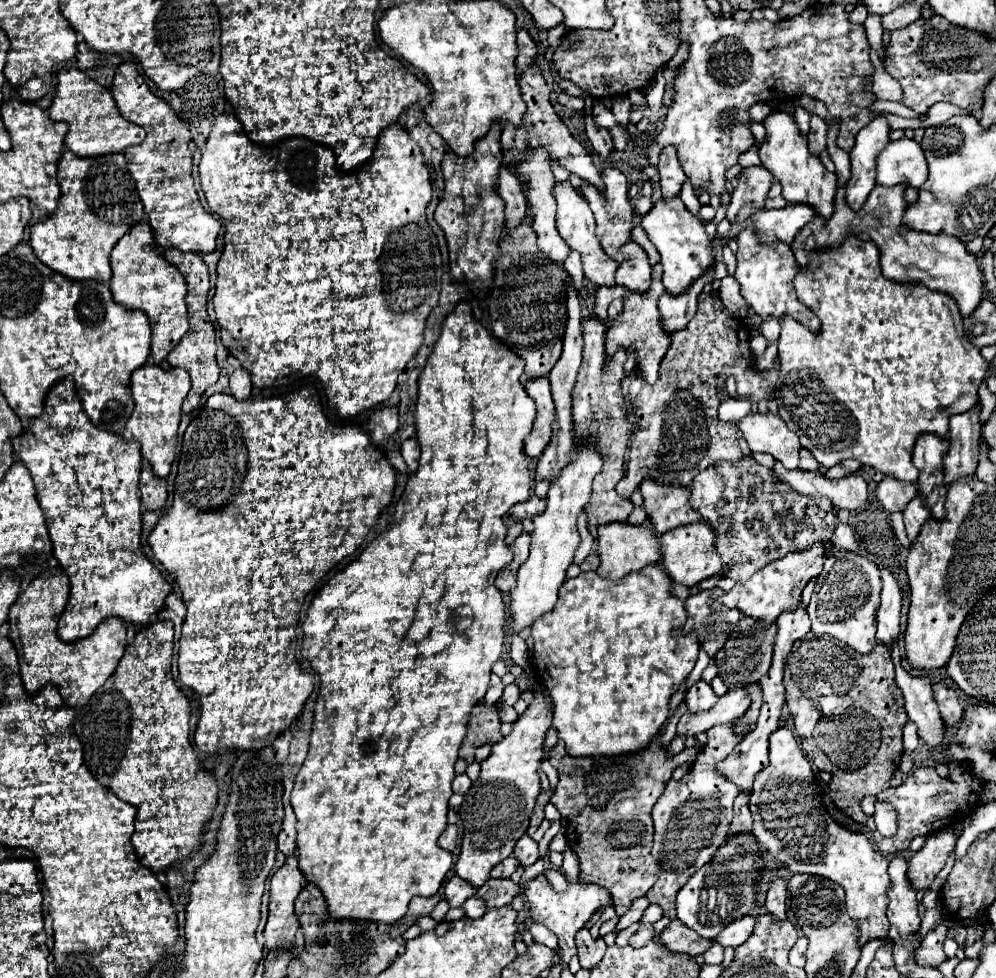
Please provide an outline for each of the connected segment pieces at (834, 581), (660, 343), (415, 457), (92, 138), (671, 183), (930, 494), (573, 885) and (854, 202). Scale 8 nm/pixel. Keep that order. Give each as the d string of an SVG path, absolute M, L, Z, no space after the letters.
M833 552L825 558L823 572L815 584L811 602L807 606L815 634L829 634L851 646L857 654L867 654L877 644L875 638L875 612L879 608L881 580L877 576L877 564L849 552Z
M655 264L653 266L653 280L651 280L649 290L643 292L643 294L629 292L625 296L623 316L619 316L617 320L613 320L611 326L609 326L609 332L607 332L607 354L611 356L621 346L623 348L635 348L635 352L637 352L637 366L641 368L641 372L643 372L643 376L645 376L645 380L649 384L655 384L659 362L663 360L667 348L671 346L671 334L663 328L659 306L657 306L659 296L665 292L665 286L661 282L661 274L663 274L661 264Z
M413 438L405 440L405 442L401 444L401 456L403 456L409 472L415 472L417 466L419 466L419 464L417 464L417 462L419 462L419 444L417 444Z
M61 68L59 74L57 92L53 98L53 104L49 108L51 120L67 122L69 132L65 136L65 148L71 150L77 156L103 156L103 154L115 154L125 152L129 146L141 144L145 140L145 130L133 122L127 122L119 116L119 110L115 106L115 100L107 88L87 78L77 68Z
M667 146L663 148L659 156L659 176L661 176L661 192L665 198L669 196L679 196L683 182L687 180L679 160L677 160L677 148Z
M921 434L913 448L913 464L919 470L919 490L925 496L927 508L941 518L947 488L943 486L943 454L949 446L947 438L935 434Z
M567 848L563 852L563 872L569 880L569 888L565 892L555 892L549 882L545 880L545 874L539 874L537 878L529 880L525 884L525 900L529 904L529 916L533 922L547 926L557 938L559 938L559 948L561 948L561 960L571 960L571 956L577 954L577 946L575 946L575 934L587 926L589 918L593 916L595 910L609 906L611 904L611 896L609 892L605 892L605 888L597 886L597 884L587 884L581 882L581 868L579 868L579 860L575 856L575 852L571 848Z
M877 114L855 136L855 146L851 148L851 178L847 182L847 202L853 210L859 210L865 204L875 186L877 156L889 144L889 132L887 116Z

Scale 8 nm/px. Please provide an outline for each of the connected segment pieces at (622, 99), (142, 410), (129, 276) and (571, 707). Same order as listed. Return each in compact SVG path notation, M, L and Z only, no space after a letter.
M615 96L613 98L613 108L611 108L611 112L615 114L615 118L617 118L617 122L621 122L621 124L629 124L629 108L631 108L631 102L627 100L627 96Z
M145 364L131 374L131 392L135 410L125 426L127 434L141 444L141 456L151 464L153 474L167 478L171 462L177 452L177 428L181 420L181 404L191 388L189 374L181 368L163 370L157 364Z
M141 222L135 224L113 248L111 252L111 268L113 268L113 278L111 278L111 292L113 300L125 308L137 308L147 314L151 330L153 330L153 344L167 344L165 350L157 350L159 356L167 356L171 346L177 344L183 334L189 330L189 316L187 316L187 304L185 304L185 294L187 294L187 284L181 272L173 268L163 256L161 248L157 248L151 228Z
M661 560L657 564L649 564L645 570L639 572L631 572L627 576L623 576L617 582L609 582L609 580L597 580L595 571L581 572L577 578L569 578L565 580L565 584L559 590L559 598L557 604L553 608L553 612L549 612L549 616L543 616L541 620L537 620L537 624L531 628L533 630L533 664L537 668L537 674L543 682L543 686L547 688L551 700L553 700L553 726L557 728L559 738L565 742L567 752L571 756L597 756L597 754L609 754L609 756L617 756L617 754L629 754L629 752L637 752L639 748L645 748L645 744L649 744L649 740L659 732L661 724L667 718L667 704L669 704L669 696L681 686L681 682L689 676L689 672L695 666L697 660L697 636L691 630L687 636L683 638L673 638L671 630L679 628L685 624L687 612L685 612L685 602L679 600L677 596L671 594L671 578L667 576Z

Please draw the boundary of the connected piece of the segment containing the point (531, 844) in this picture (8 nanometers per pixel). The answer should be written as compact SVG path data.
M521 836L515 850L513 850L513 856L523 864L523 866L531 866L537 858L539 858L539 848L537 848L537 842L531 838L531 836Z

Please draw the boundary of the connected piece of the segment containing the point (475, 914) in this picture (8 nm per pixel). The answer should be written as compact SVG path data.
M471 896L465 904L463 904L463 910L465 910L465 916L467 918L481 918L485 912L487 912L487 908L485 908L485 902L481 900L481 898L477 898L477 896Z

